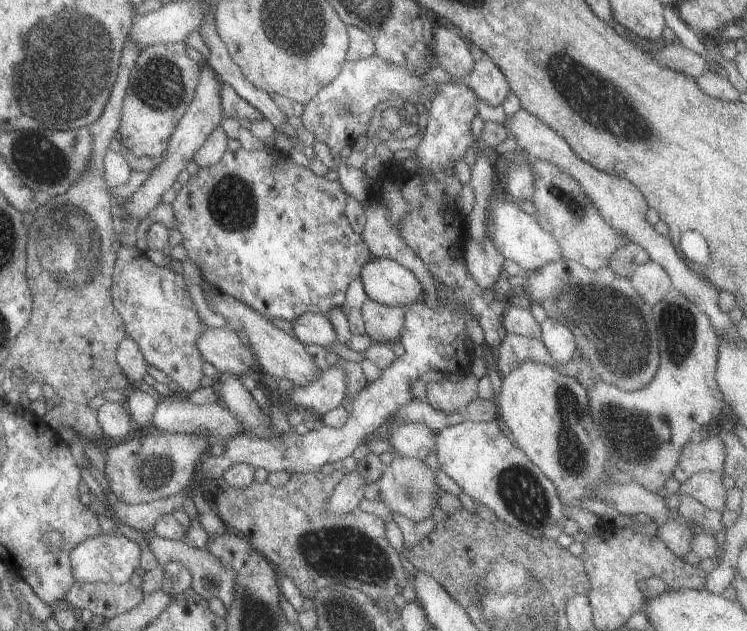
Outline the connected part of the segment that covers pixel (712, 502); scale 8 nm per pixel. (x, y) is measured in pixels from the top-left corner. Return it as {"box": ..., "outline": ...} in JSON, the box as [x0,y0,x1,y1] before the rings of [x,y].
{"box":[679,472,727,510],"outline":[[[695,472],[679,486],[679,494],[687,494],[709,510],[725,508],[727,488],[723,486],[723,472]]]}

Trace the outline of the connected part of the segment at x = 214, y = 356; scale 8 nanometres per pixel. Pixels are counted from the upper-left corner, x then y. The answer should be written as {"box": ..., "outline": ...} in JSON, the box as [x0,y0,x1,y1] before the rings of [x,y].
{"box":[195,328,257,374],"outline":[[[207,328],[195,340],[195,348],[203,362],[209,362],[219,374],[257,374],[255,358],[249,348],[241,346],[237,332],[227,328]]]}

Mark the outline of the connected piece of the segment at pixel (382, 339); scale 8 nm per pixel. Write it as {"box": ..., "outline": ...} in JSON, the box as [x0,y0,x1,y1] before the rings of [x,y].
{"box":[361,300,405,344],"outline":[[[365,300],[361,304],[361,318],[365,326],[365,334],[375,344],[395,344],[399,340],[399,334],[403,332],[403,320],[405,320],[405,308],[403,306],[383,306],[375,300]]]}

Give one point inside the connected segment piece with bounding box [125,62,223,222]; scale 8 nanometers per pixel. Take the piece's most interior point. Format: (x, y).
(203, 115)

